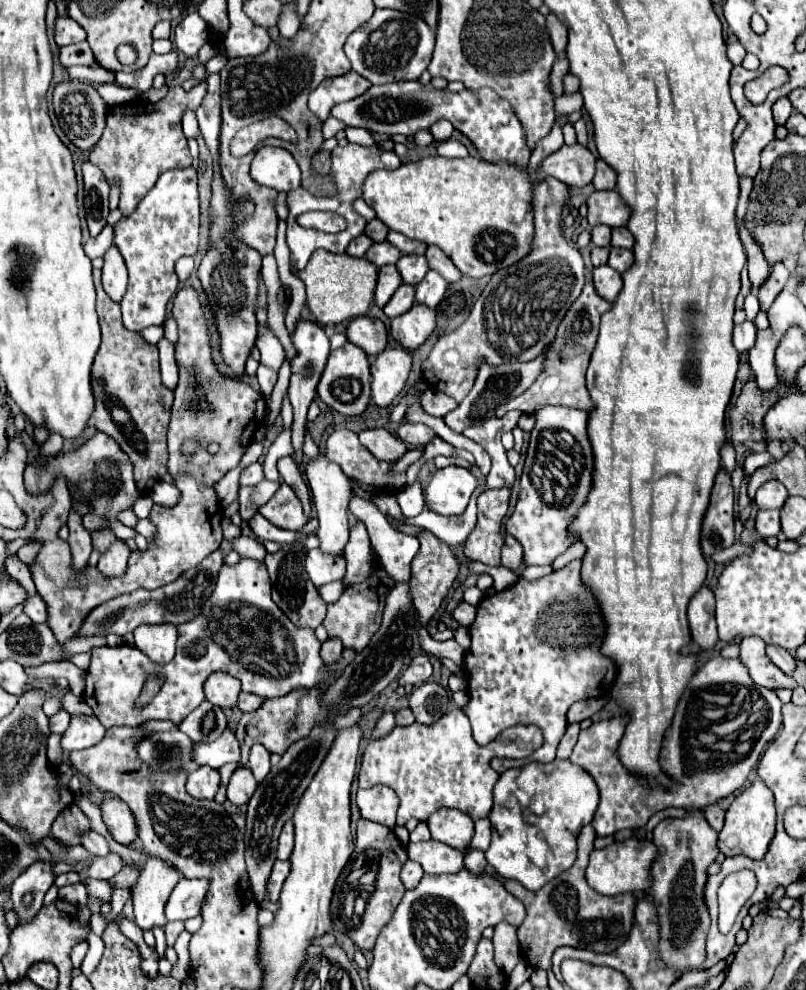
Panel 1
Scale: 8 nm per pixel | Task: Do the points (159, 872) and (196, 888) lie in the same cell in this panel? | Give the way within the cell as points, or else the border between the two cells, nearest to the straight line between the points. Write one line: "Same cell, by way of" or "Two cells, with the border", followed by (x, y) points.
Two cells, with the border (168, 922), (164, 910), (175, 885), (177, 885), (181, 877)

